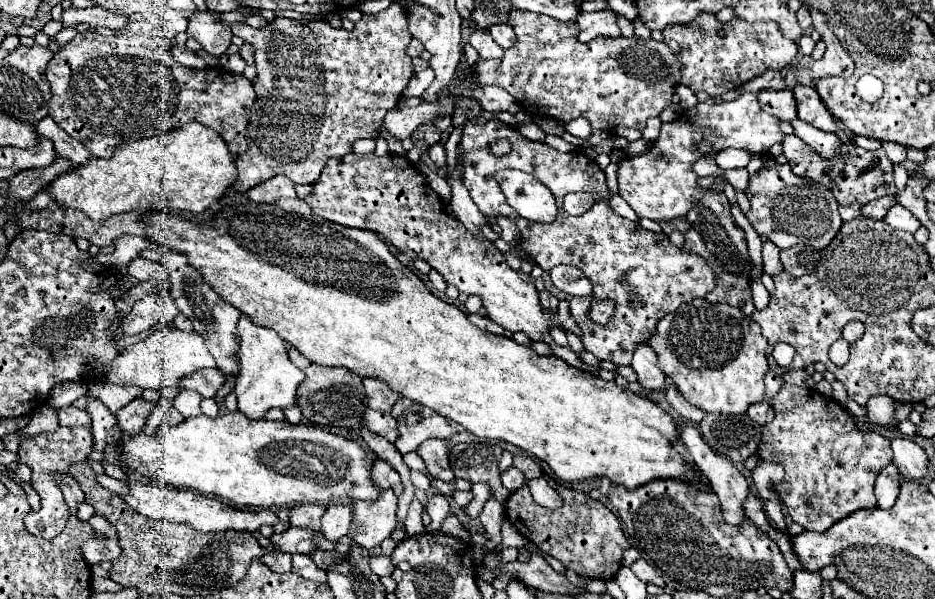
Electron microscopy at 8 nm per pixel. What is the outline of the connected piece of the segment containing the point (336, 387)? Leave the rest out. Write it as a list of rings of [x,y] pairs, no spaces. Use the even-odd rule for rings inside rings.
[[[295,347],[289,349],[289,359],[307,375],[307,379],[297,389],[297,405],[303,411],[303,421],[325,427],[355,427],[363,419],[363,409],[367,409],[367,395],[361,377],[343,367],[323,367],[311,363]]]

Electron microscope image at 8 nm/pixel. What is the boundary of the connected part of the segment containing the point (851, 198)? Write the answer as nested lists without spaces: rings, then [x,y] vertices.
[[[785,135],[785,139],[783,139],[783,155],[787,157],[787,161],[789,161],[795,175],[813,179],[813,181],[829,187],[841,207],[861,209],[865,203],[869,203],[873,199],[881,199],[885,195],[895,195],[897,193],[895,179],[893,179],[893,163],[889,161],[889,157],[885,155],[883,149],[865,151],[865,149],[861,149],[857,145],[851,145],[843,153],[843,157],[827,161],[827,159],[821,159],[797,135]]]

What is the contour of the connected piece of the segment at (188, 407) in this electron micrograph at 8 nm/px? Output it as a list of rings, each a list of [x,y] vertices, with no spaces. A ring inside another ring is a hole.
[[[181,389],[181,393],[177,395],[177,399],[173,401],[175,409],[183,415],[183,417],[191,417],[191,415],[199,415],[201,413],[201,399],[199,393],[195,391],[187,391],[187,389]]]

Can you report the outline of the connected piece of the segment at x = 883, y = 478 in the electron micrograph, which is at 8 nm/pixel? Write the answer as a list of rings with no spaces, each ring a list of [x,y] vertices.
[[[887,465],[875,483],[875,495],[877,495],[877,505],[879,509],[891,509],[897,495],[899,495],[899,471],[893,465]]]

